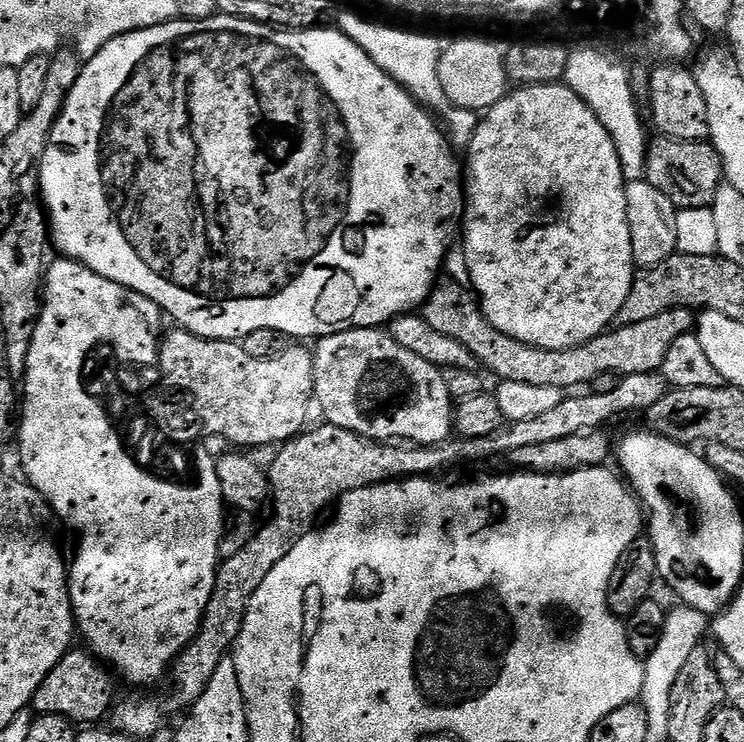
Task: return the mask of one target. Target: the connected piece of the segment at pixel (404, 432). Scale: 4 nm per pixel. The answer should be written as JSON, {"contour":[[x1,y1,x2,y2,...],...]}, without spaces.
{"contour":[[351,328,345,332,339,332,333,336,321,336,315,341,316,348,312,352,312,361,314,362,314,393,315,403,320,403,320,412,324,415,323,419,334,426,342,426,342,430,354,430,354,434,362,434,371,440,379,440,381,442,407,442,410,444,441,444,444,440,449,439,454,432,454,398,450,394,450,390,446,390,446,382,444,381,444,373,439,368,435,368,430,362,426,362,426,358,418,358,418,354,410,354,410,350,406,350,402,346,398,346,398,342,394,342,394,338,387,331,380,328]]}

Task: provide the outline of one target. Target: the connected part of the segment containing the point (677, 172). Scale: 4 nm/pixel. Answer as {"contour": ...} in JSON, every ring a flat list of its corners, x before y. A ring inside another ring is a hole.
{"contour":[[662,135,655,139,647,145,644,175,648,184,662,190,677,209,709,207,724,180,722,158,715,146,702,140,672,140]]}

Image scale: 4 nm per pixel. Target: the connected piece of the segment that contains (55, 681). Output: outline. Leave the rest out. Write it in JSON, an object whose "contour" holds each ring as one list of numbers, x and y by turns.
{"contour":[[69,650,66,655,46,674,42,686,32,696,30,705,33,713,42,716,64,716,76,726,96,726,109,715,116,696,116,684,109,665,97,658,91,651]]}

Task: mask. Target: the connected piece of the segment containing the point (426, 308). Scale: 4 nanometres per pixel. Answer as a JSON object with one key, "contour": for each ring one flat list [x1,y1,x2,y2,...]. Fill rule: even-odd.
{"contour":[[441,275,433,284,422,305,422,315,434,330,462,342,474,354,479,367,485,373,493,372,497,381,527,382,530,386,554,386,565,390,576,390,579,384,591,385,598,374,618,374,620,377,630,374,660,372,667,351,675,339,693,331,694,312,691,308,671,308,646,322,620,324,603,332,582,346,570,346,566,350,546,350,542,346,530,346,502,334,485,318,480,301,467,287,464,288,452,276]]}

